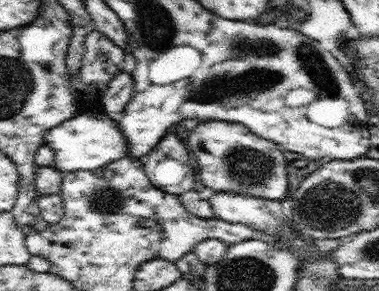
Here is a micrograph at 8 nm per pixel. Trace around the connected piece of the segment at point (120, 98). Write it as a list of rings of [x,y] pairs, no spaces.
[[[123,71],[117,73],[108,85],[108,91],[104,93],[102,99],[104,111],[111,119],[118,122],[132,97],[134,97],[134,81],[131,74]]]

